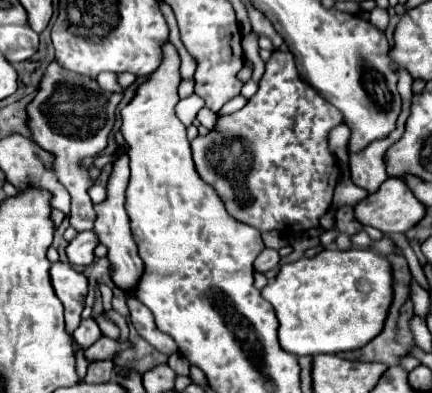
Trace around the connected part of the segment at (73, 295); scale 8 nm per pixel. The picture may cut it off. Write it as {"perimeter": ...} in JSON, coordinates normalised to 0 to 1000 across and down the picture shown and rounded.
{"perimeter":[[[132,664],[118,674],[118,725],[150,781],[155,847],[169,852],[169,842],[183,832],[192,771],[197,771],[197,756],[206,740],[201,705],[192,695],[174,690],[160,669]]]}

